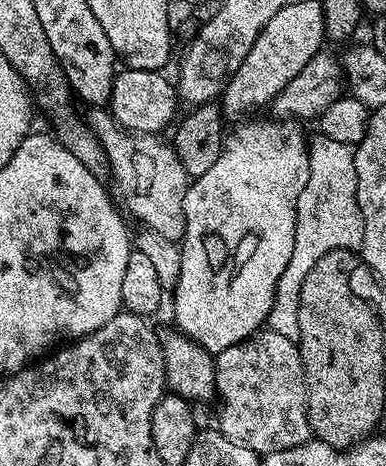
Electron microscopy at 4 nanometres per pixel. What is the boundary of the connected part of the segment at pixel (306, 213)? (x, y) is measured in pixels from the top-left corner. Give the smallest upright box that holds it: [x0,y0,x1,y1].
[266,134,363,341]

